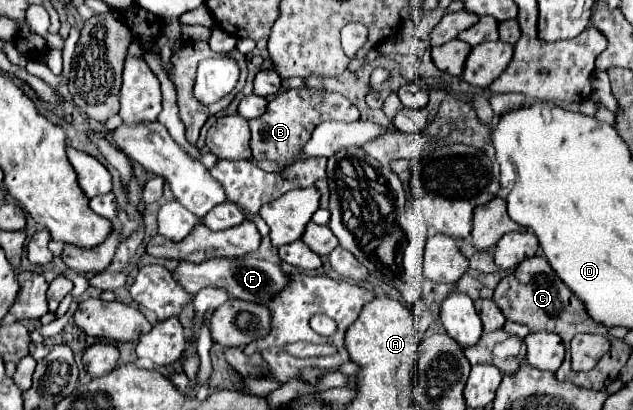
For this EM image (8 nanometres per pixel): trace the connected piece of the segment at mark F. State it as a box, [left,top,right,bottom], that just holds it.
[172,255,290,305]

